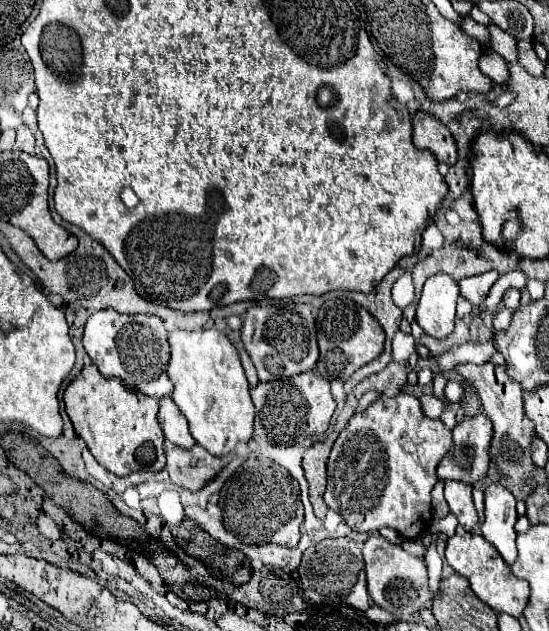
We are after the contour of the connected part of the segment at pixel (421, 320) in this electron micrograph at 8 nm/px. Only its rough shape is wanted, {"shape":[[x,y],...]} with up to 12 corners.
{"shape":[[451,276],[425,280],[415,320],[425,334],[453,332],[459,286]]}

